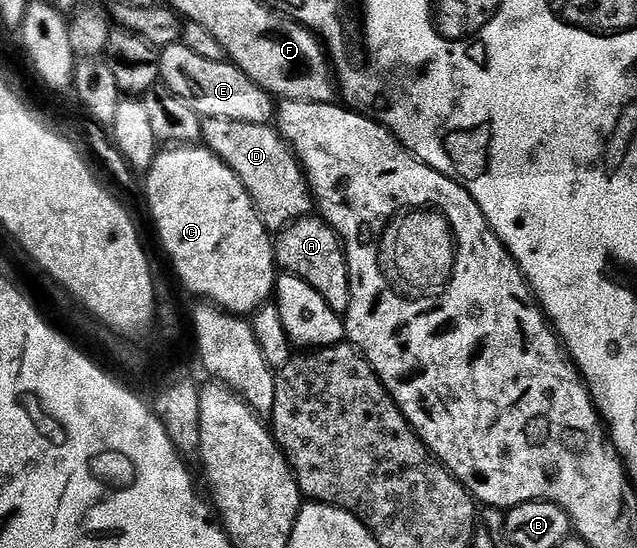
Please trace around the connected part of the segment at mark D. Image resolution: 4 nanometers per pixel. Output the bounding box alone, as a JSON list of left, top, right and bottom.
[202,117,314,231]

